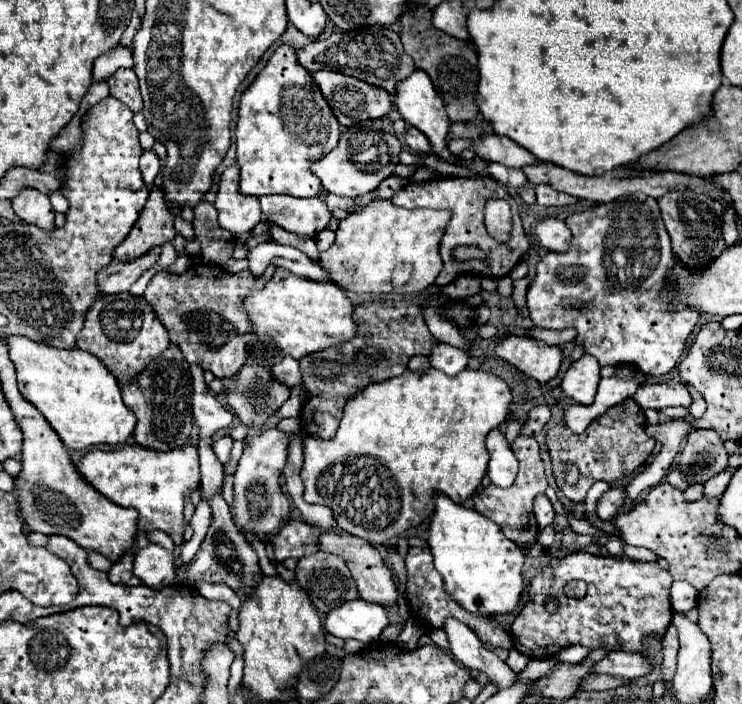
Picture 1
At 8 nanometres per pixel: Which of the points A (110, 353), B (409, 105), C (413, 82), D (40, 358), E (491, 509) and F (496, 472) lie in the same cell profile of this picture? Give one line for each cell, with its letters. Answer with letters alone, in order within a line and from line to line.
A
B C
D
E
F

